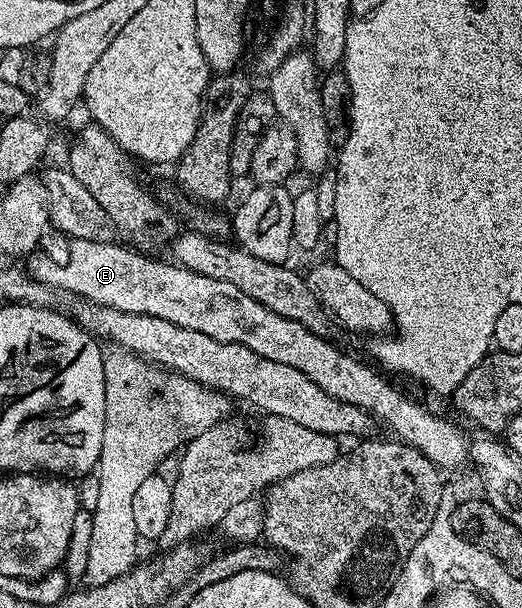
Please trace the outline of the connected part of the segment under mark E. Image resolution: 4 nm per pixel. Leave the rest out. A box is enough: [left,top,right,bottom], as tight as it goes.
[28,239,470,470]

